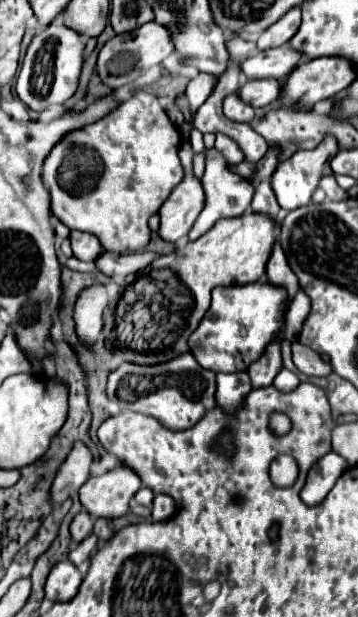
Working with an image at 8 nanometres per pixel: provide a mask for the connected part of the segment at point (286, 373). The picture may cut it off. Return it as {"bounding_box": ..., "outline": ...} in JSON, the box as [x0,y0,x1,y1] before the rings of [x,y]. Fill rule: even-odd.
{"bounding_box":[273,369,299,391],"outline":[[[281,369],[281,373],[277,373],[277,377],[273,379],[273,385],[279,391],[293,391],[299,385],[299,377],[295,373],[291,373],[289,369]]]}

